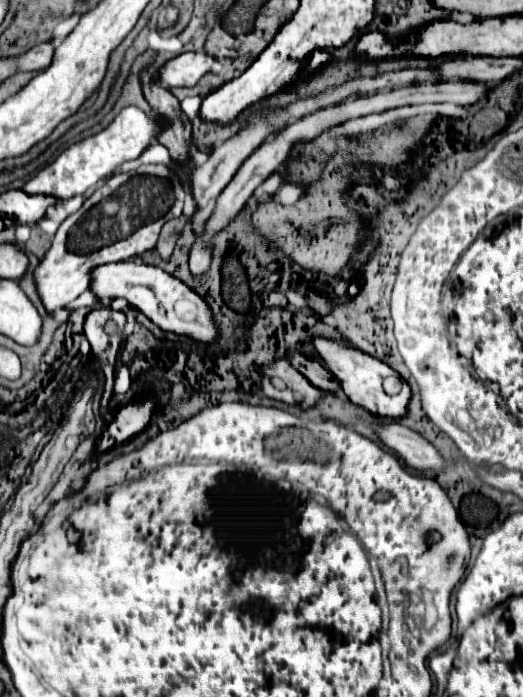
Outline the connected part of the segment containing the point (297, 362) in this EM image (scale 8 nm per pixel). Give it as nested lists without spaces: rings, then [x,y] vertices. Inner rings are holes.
[[[299,353],[291,355],[289,361],[291,361],[291,365],[293,365],[299,373],[303,373],[315,387],[319,387],[319,389],[323,389],[323,391],[329,391],[329,393],[333,393],[333,391],[339,389],[339,381],[337,381],[319,361],[315,361],[315,359],[311,361],[311,359],[307,359],[307,357],[299,355]]]

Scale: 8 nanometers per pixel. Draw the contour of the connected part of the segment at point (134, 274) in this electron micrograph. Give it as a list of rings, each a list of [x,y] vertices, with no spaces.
[[[139,259],[99,265],[93,271],[91,291],[103,305],[109,305],[113,299],[125,299],[131,307],[143,311],[143,315],[147,315],[163,331],[185,335],[199,343],[211,343],[219,339],[219,325],[215,325],[215,317],[211,317],[211,309],[207,309],[205,301],[177,277]]]

